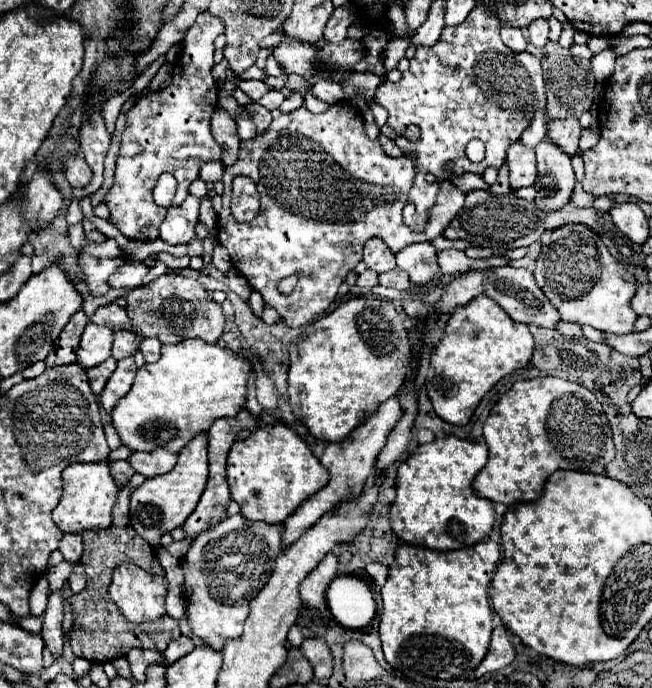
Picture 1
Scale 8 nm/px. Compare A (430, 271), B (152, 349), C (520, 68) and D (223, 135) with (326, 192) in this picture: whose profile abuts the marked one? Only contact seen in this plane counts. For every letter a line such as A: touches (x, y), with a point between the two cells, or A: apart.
A: touches (412, 244)
B: apart
C: touches (407, 199)
D: touches (231, 164)

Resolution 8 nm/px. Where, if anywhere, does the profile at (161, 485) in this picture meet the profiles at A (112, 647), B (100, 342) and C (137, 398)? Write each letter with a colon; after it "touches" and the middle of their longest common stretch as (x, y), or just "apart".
A: touches (131, 523)
B: apart
C: touches (190, 440)

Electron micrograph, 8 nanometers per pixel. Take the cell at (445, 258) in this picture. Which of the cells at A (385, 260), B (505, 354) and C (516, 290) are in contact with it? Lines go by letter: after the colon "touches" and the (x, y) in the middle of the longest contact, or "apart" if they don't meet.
A: apart
B: apart
C: touches (488, 268)

